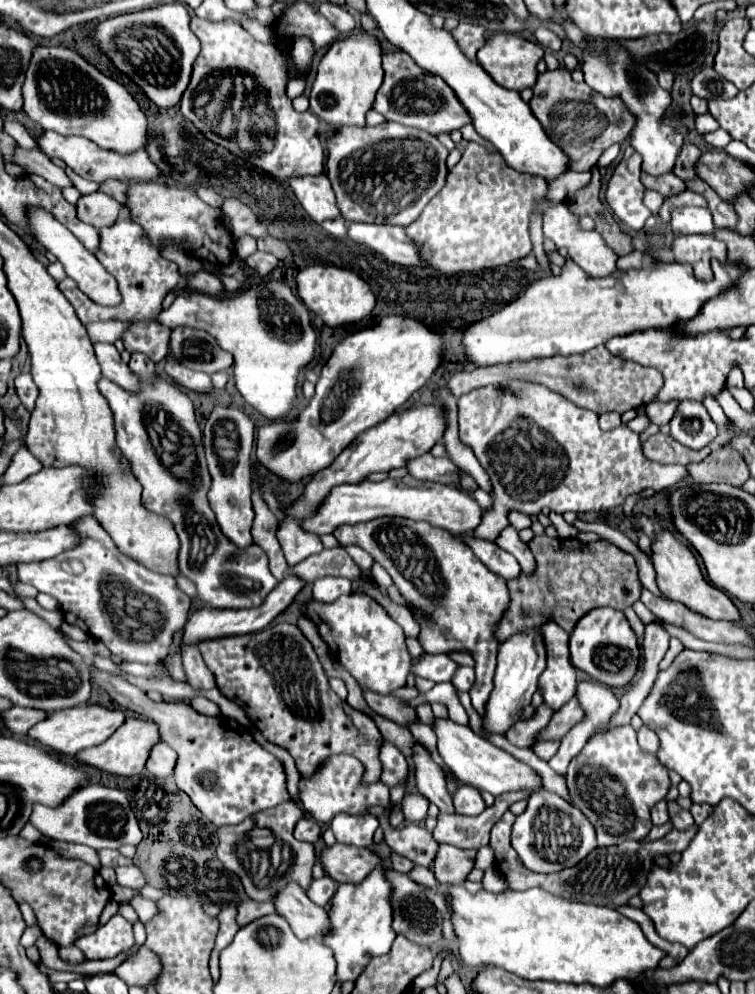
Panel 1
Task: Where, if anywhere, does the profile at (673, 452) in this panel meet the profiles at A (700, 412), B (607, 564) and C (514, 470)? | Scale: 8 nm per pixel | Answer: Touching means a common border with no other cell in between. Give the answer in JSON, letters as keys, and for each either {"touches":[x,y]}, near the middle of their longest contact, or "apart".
{"A":{"touches":[686,445]},"B":"apart","C":{"touches":[658,461]}}

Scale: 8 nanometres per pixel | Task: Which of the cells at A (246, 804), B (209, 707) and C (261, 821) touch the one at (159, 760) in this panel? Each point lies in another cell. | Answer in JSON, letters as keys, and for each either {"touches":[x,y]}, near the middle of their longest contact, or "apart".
{"A":{"touches":[173,751]},"B":"apart","C":"apart"}

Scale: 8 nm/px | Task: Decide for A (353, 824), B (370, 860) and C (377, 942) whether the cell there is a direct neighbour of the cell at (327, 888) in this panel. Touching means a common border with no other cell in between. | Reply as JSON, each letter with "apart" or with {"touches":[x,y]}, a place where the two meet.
{"A":"apart","B":{"touches":[331,877]},"C":{"touches":[334,893]}}

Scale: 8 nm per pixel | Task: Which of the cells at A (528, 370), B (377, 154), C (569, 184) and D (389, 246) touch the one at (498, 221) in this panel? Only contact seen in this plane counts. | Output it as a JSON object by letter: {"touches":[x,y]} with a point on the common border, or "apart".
{"A":"apart","B":{"touches":[429,200]},"C":{"touches":[546,190]},"D":{"touches":[414,243]}}

